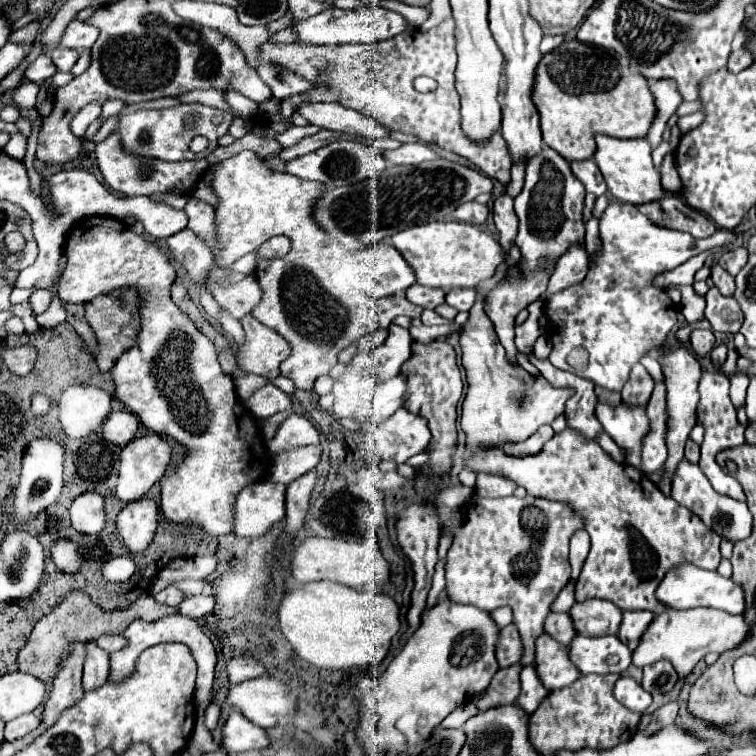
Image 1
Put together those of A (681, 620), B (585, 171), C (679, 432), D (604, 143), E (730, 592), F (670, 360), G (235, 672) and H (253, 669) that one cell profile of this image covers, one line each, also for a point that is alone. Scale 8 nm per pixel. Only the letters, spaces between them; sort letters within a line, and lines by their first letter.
A
B
C F
D
E
G H

